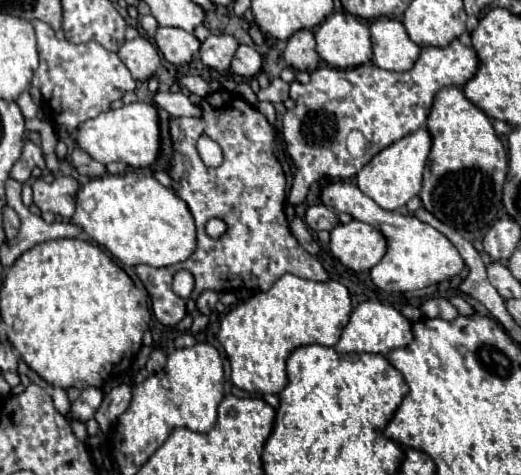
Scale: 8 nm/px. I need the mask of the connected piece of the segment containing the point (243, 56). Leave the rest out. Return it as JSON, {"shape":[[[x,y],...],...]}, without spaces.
{"shape":[[[239,44],[237,52],[231,60],[231,70],[241,78],[251,78],[261,72],[261,64],[263,64],[263,58],[261,58],[261,54],[257,54],[255,48]]]}

